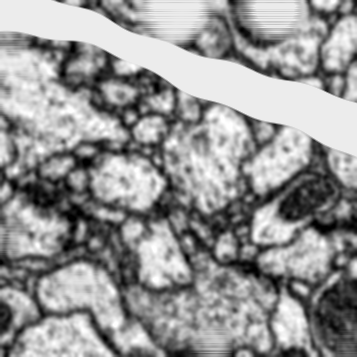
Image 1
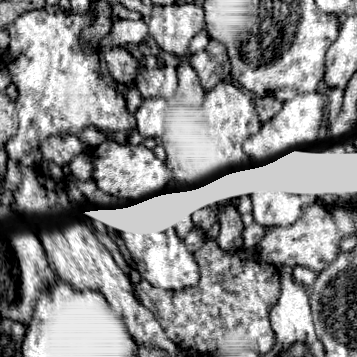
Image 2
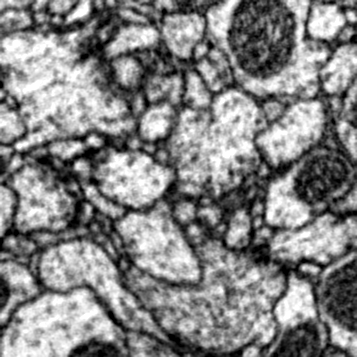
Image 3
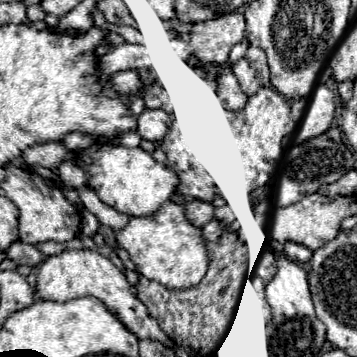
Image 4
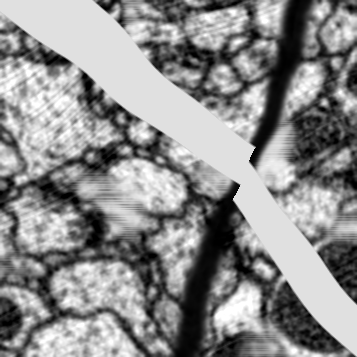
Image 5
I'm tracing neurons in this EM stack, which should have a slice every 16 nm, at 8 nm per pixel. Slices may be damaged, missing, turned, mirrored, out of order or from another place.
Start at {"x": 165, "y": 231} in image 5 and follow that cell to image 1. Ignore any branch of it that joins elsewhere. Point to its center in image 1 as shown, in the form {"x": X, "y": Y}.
{"x": 155, "y": 249}

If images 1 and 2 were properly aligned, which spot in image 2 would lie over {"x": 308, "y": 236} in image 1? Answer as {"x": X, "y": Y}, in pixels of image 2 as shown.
{"x": 312, "y": 216}

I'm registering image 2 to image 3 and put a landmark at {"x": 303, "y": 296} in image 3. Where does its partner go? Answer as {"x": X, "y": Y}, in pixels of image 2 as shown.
{"x": 298, "y": 307}

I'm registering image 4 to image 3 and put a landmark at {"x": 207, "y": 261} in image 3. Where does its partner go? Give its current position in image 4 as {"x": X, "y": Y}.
{"x": 216, "y": 257}

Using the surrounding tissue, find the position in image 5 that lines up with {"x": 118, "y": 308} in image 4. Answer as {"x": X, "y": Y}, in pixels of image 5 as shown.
{"x": 130, "y": 323}

